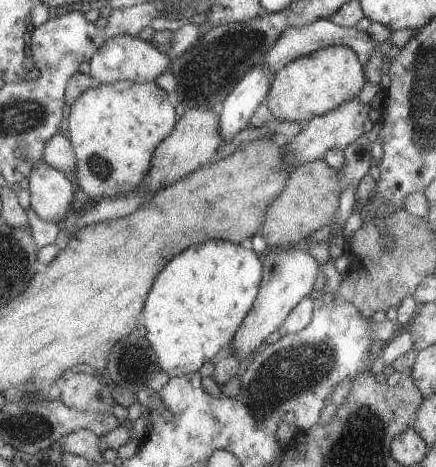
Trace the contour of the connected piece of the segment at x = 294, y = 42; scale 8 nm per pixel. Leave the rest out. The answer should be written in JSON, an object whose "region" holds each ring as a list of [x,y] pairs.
{"region":[[[329,19],[318,20],[304,27],[288,28],[283,35],[278,38],[278,41],[265,53],[261,65],[265,72],[275,77],[275,73],[278,73],[279,69],[282,69],[287,63],[294,61],[297,57],[328,46],[352,48],[352,51],[357,55],[358,61],[360,61],[362,65],[366,65],[366,62],[374,55],[374,51],[376,51],[380,45],[366,32],[358,30],[355,27],[347,28],[339,26],[338,24],[332,23]]]}

